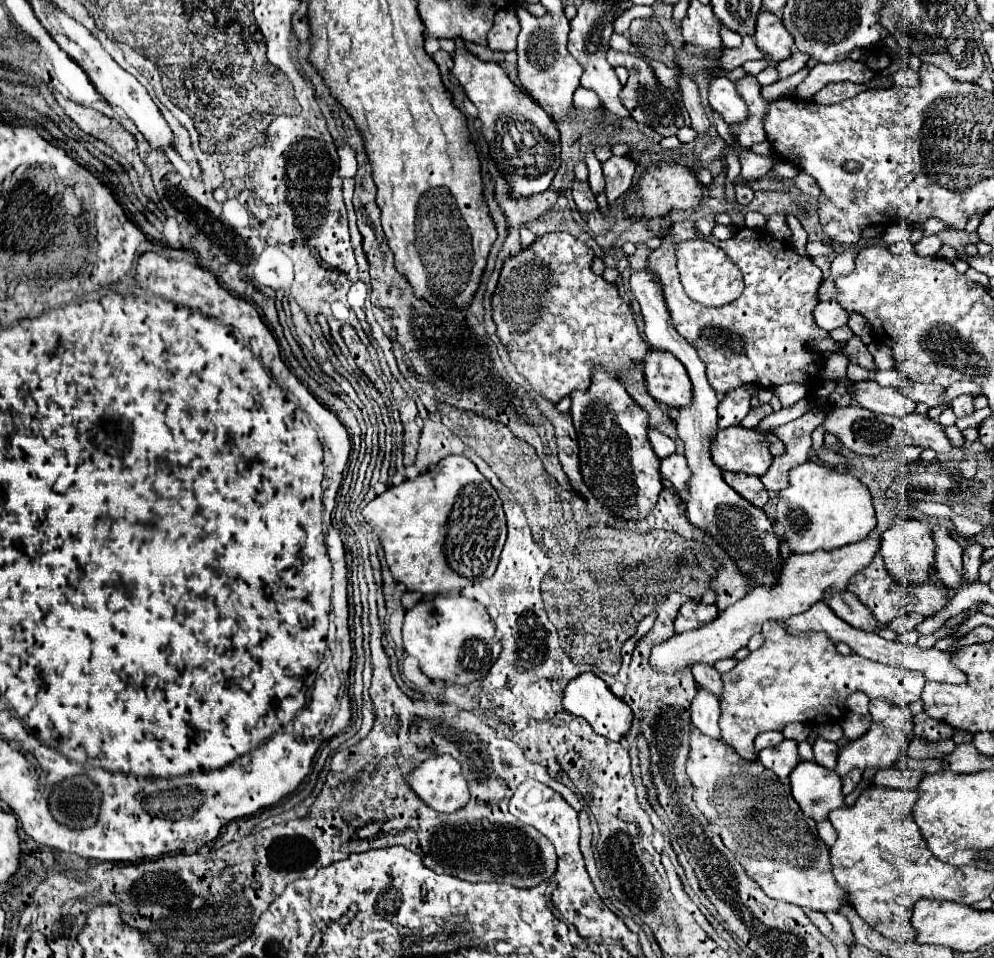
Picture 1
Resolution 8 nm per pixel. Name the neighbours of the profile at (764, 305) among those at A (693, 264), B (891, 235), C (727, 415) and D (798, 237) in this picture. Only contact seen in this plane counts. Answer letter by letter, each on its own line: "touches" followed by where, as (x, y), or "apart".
A: touches (726, 255)
B: apart
C: touches (732, 390)
D: touches (796, 250)

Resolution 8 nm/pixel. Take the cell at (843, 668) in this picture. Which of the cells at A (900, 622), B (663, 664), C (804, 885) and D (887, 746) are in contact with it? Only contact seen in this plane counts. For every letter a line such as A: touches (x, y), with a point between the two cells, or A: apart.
A: apart
B: touches (767, 621)
C: touches (736, 751)
D: touches (890, 702)

